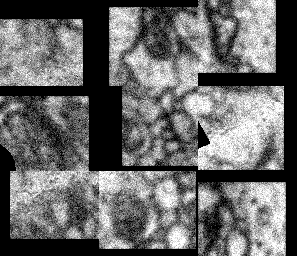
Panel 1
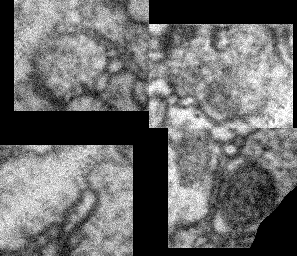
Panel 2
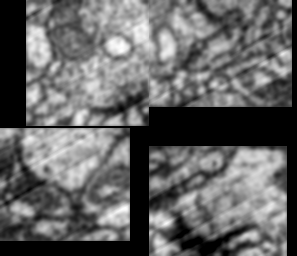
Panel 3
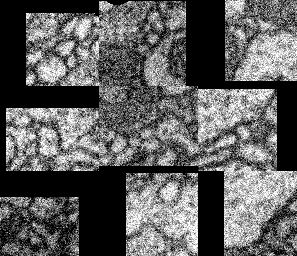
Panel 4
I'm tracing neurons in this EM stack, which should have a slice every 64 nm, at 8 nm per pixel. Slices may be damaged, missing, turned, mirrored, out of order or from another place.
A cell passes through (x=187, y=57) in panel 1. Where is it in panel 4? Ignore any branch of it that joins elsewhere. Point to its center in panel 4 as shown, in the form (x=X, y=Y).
(x=229, y=10)

